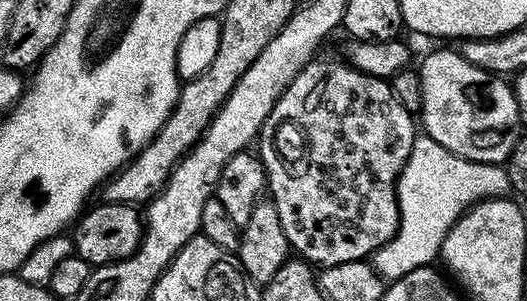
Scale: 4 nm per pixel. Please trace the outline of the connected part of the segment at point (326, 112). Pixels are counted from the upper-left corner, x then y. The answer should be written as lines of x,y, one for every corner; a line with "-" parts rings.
344,59
341,61
320,60
309,61
307,67
289,83
284,94
278,99
278,103
270,111
266,123
260,128
258,138
258,146
260,145
258,156
268,176
266,189
278,211
278,223
282,223
282,231
286,231
289,246
295,252
297,249
300,252
297,254
313,267
350,263
351,261
371,258
377,249
390,243
390,239
396,237
396,232
400,226
400,204
396,194
396,185
399,183
402,171
410,159
410,151
418,136
418,125
414,120
414,115
406,107
402,107
397,95
394,95
391,84
385,78
366,75

